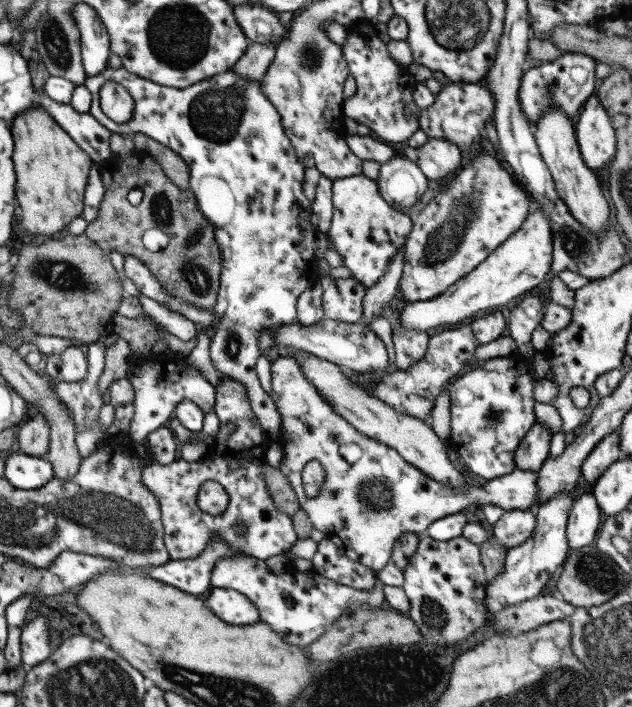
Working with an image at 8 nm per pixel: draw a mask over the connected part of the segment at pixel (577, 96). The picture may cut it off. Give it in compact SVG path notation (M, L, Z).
M566 53L552 62L542 63L525 71L519 88L519 101L525 117L531 126L548 107L564 111L573 124L585 102L595 94L597 60L587 54Z

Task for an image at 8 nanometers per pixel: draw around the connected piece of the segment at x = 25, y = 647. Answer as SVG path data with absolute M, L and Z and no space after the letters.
M38 615L28 624L24 624L21 644L22 661L27 669L47 660L53 654L48 618Z

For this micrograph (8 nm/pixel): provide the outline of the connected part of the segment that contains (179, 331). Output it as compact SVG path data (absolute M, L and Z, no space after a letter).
M140 293L137 296L143 306L145 314L155 318L155 321L162 324L168 332L180 338L180 340L190 340L197 336L198 327L190 322L185 316L162 306L159 302L148 298Z

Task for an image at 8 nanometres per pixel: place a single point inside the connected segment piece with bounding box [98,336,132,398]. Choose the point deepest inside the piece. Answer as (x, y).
(117, 357)

